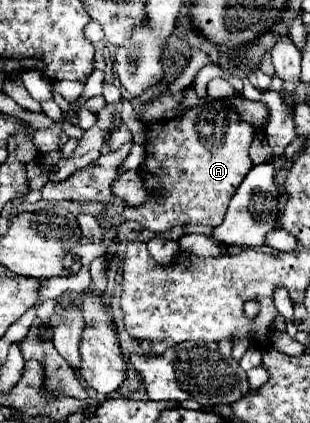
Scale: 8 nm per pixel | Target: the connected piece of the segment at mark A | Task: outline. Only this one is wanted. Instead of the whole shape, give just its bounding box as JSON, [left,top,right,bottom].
[35,102,255,308]

